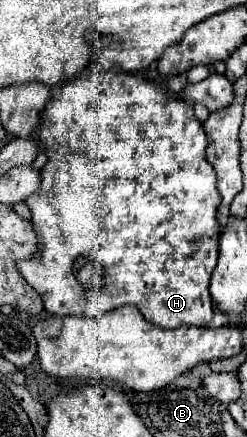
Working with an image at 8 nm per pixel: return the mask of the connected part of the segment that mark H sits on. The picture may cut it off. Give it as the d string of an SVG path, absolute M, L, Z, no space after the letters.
M91 62L79 76L69 80L61 87L61 96L51 98L41 116L39 142L45 146L47 164L41 170L41 188L25 204L31 210L31 224L39 236L38 250L33 260L17 262L19 272L25 280L39 292L43 306L47 312L55 316L101 316L113 308L135 304L141 314L155 326L161 328L177 328L181 324L203 326L213 318L213 302L209 296L209 280L217 266L217 238L221 234L221 226L217 222L217 210L221 198L215 188L213 166L205 160L207 134L201 122L193 114L193 106L183 102L181 98L165 92L161 86L123 72L119 66L111 66L109 70L101 68L97 62Z

